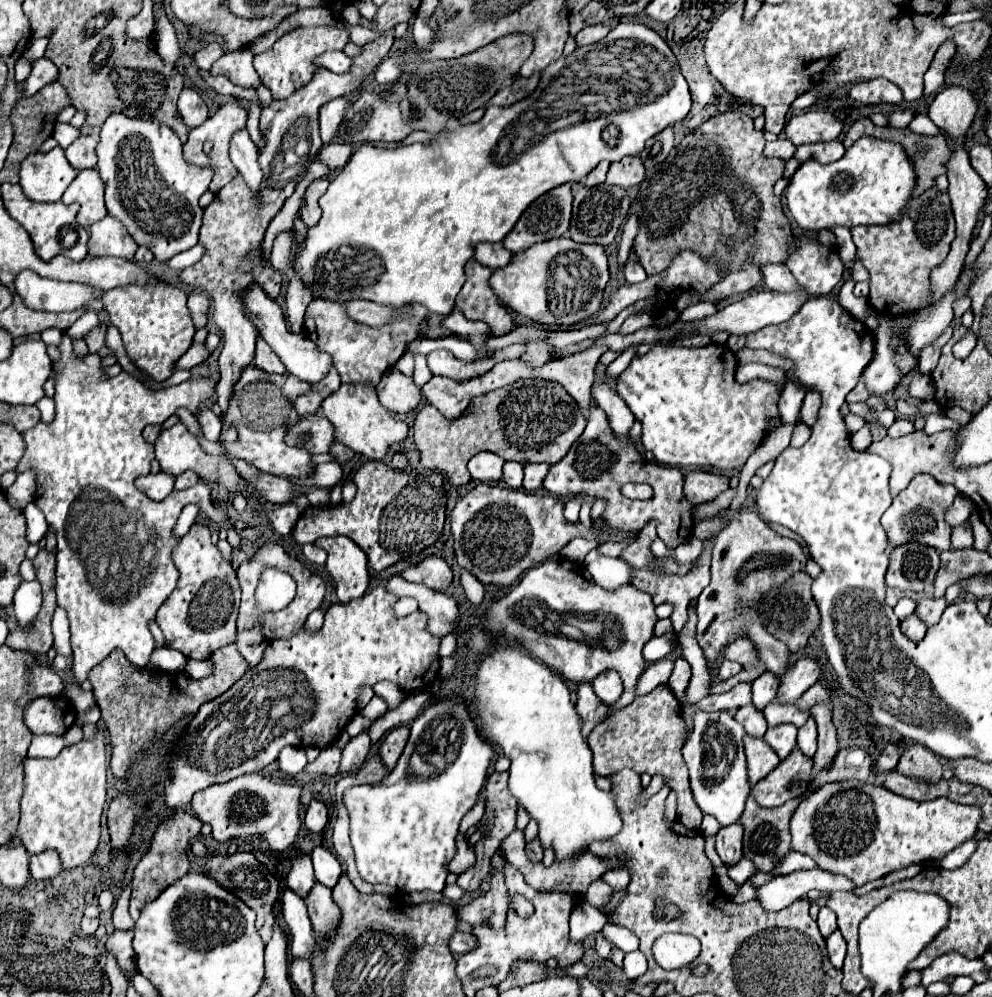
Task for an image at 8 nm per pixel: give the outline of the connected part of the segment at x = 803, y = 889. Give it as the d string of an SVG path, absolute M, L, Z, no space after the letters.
M819 868L813 870L797 870L785 876L777 876L771 882L763 884L757 890L757 900L763 904L765 910L777 912L803 898L809 890L819 892L852 891L855 884L845 876L831 874Z

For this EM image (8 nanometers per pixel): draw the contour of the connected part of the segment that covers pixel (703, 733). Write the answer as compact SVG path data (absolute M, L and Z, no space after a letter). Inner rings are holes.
M695 710L691 718L693 718L693 734L685 742L683 758L689 768L695 802L703 814L715 816L721 826L735 824L743 814L745 800L751 790L747 778L747 758L743 750L745 730L729 712ZM729 752L735 752L733 760L729 760Z

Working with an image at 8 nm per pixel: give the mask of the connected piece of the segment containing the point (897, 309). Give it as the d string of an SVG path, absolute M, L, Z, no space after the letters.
M931 188L929 192L925 192L925 196L917 196L911 200L909 210L905 208L905 216L901 216L899 222L885 226L857 226L851 228L851 234L857 246L857 256L869 270L869 306L875 308L877 314L885 314L889 318L915 312L931 300L931 272L947 258L949 244L955 238L955 220L949 196L945 192L939 192L937 188Z

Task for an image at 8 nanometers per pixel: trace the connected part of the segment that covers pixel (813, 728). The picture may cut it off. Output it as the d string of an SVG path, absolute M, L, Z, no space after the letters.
M809 716L809 720L805 722L805 726L799 728L797 746L801 748L801 752L805 756L813 756L813 752L817 750L817 724L815 724L813 716Z

